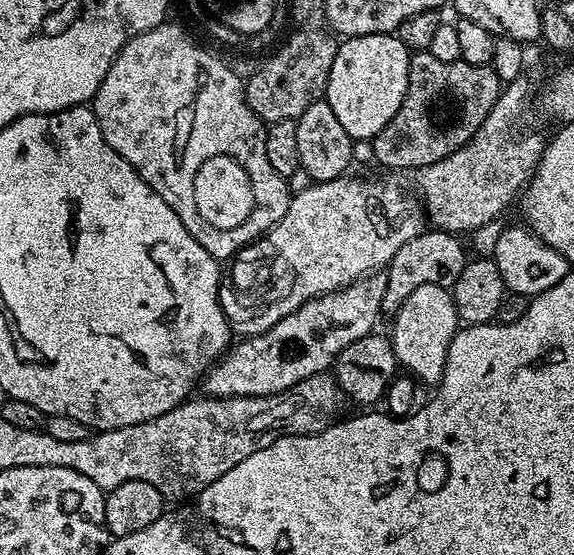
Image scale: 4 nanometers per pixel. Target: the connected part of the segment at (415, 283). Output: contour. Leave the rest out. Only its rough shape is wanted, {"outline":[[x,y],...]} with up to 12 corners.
{"outline":[[424,229],[386,268],[383,311],[421,285],[451,289],[469,262],[450,231]]}

